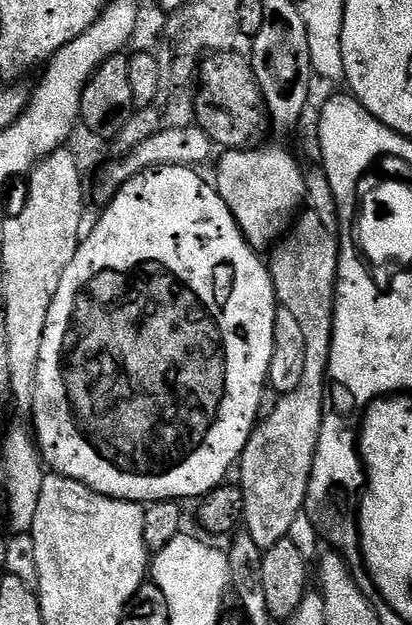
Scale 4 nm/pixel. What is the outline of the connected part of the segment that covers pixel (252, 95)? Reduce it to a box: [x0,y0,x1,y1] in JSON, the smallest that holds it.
[197,52,267,150]

